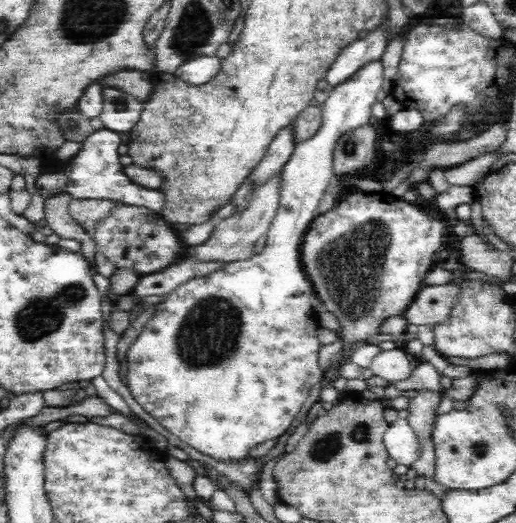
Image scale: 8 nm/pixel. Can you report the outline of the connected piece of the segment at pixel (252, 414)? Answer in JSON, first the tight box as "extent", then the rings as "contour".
{"extent":[127,58,384,466],"contour":[[[381,58],[374,59],[362,65],[345,83],[337,85],[337,87],[328,90],[328,97],[323,103],[323,127],[317,131],[315,137],[306,139],[305,141],[298,141],[294,149],[291,159],[287,161],[285,168],[286,183],[283,189],[283,197],[281,197],[281,207],[277,211],[275,221],[271,223],[268,233],[266,234],[266,243],[263,251],[253,259],[245,259],[242,261],[234,261],[233,263],[223,264],[217,271],[208,273],[205,276],[195,277],[185,283],[176,287],[164,301],[159,305],[155,317],[147,323],[143,333],[138,336],[137,341],[129,347],[127,351],[128,373],[127,386],[130,388],[131,394],[141,406],[155,418],[161,426],[173,433],[175,437],[179,437],[181,442],[189,445],[189,448],[201,453],[209,460],[213,460],[215,464],[221,466],[237,466],[251,461],[251,451],[261,443],[267,440],[279,438],[283,435],[300,412],[305,399],[307,399],[313,385],[321,379],[321,365],[319,365],[319,348],[322,346],[318,340],[317,328],[318,323],[317,313],[315,313],[310,302],[310,293],[314,291],[312,281],[307,275],[303,259],[301,259],[301,247],[303,247],[303,237],[307,235],[311,223],[317,217],[317,209],[324,191],[329,185],[329,179],[333,177],[333,150],[337,138],[348,129],[363,125],[369,122],[370,109],[372,103],[375,102],[377,92],[382,89],[384,83],[384,67],[381,63]]]}

